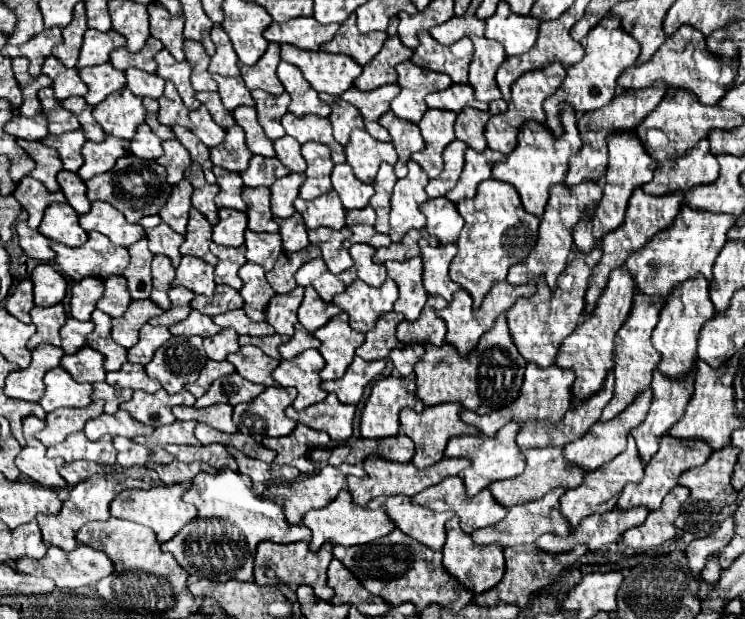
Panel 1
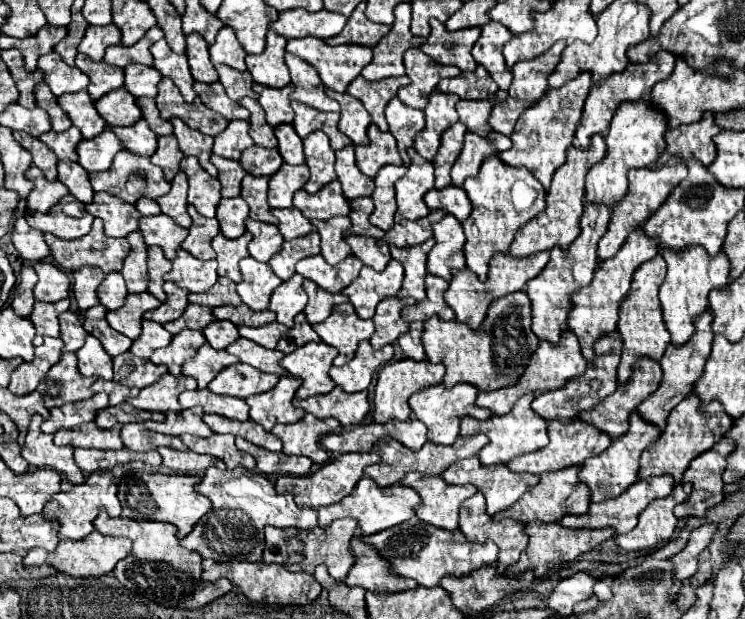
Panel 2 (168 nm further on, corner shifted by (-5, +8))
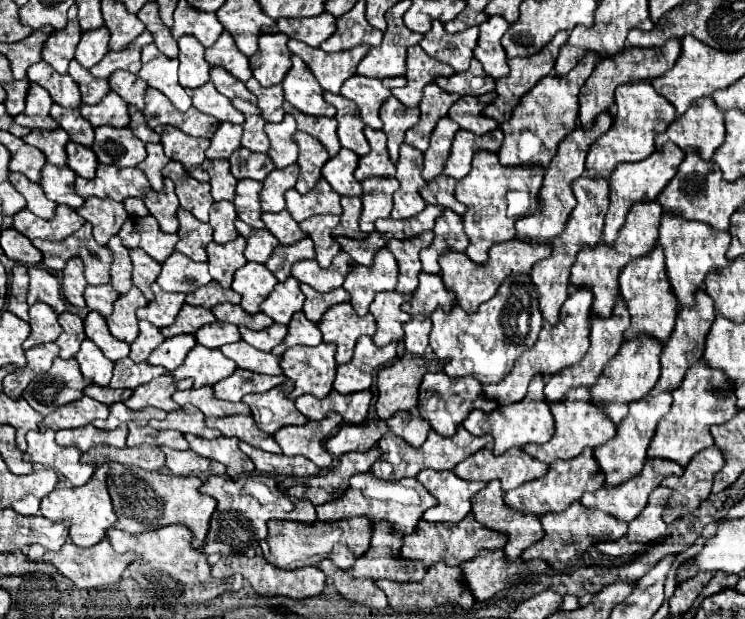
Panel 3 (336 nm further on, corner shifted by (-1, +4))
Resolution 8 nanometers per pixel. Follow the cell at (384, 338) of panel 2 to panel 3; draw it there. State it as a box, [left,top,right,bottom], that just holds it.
[369,291,411,347]

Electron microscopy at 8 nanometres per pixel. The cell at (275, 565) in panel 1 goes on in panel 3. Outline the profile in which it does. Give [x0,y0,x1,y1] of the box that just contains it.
[259,517,371,571]

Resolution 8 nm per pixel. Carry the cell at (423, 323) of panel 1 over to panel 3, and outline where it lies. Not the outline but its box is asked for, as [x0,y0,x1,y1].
[403,275,453,315]

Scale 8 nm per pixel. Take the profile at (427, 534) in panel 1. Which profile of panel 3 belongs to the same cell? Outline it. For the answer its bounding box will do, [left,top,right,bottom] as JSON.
[417,469,483,523]

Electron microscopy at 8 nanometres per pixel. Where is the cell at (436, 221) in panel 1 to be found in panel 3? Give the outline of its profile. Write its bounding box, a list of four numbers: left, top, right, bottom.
[421,175,465,215]

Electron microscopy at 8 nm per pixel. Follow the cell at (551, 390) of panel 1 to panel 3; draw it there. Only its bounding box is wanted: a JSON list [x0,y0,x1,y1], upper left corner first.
[485,289,593,405]

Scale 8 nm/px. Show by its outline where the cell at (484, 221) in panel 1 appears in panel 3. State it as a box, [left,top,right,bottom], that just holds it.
[455,151,543,265]

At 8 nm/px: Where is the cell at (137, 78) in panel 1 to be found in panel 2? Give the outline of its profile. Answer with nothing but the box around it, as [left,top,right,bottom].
[125,63,161,97]

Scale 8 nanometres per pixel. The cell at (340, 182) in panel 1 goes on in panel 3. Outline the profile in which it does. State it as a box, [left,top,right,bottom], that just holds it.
[323,149,361,195]

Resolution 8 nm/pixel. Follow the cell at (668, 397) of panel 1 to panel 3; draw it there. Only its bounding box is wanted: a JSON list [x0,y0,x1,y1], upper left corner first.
[651,289,715,393]

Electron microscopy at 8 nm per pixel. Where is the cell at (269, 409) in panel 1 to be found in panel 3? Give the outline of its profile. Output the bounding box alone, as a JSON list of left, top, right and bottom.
[243,381,309,435]

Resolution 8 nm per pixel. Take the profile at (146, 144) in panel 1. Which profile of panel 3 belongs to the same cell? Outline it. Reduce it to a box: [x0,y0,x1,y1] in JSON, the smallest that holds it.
[91,127,145,167]

